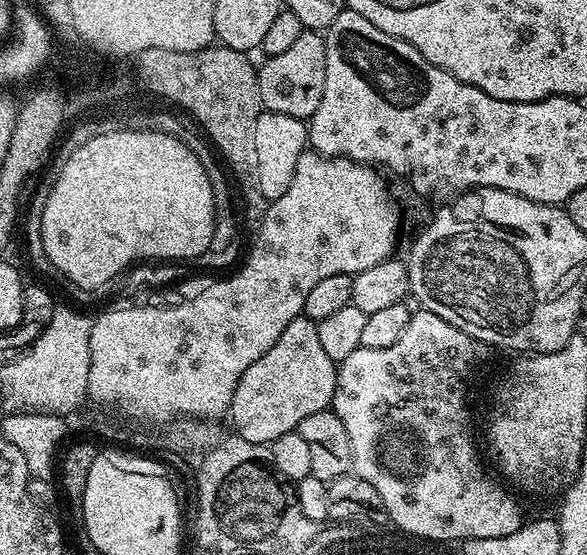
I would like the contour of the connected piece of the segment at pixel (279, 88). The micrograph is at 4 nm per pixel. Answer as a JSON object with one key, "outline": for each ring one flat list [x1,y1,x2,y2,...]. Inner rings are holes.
{"outline":[[305,30,300,33,298,40,294,40,291,48,286,52,267,55,264,63,258,66,258,92,260,93,261,107,269,114,294,116,295,118,309,119,322,104,322,91,326,89,326,44,324,34,319,30]]}

